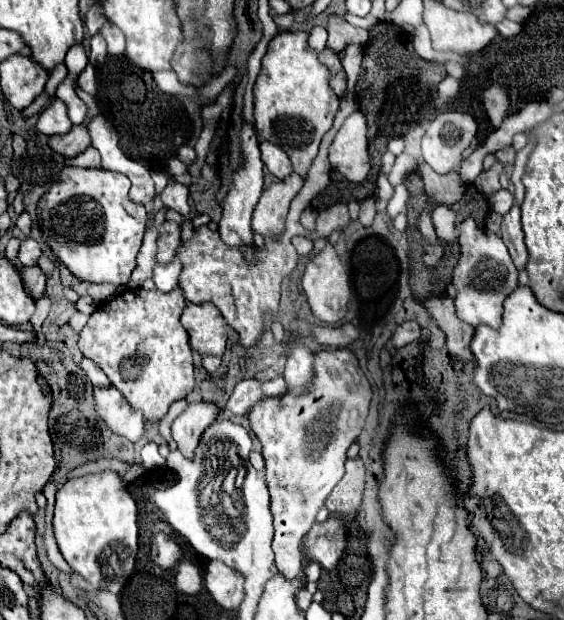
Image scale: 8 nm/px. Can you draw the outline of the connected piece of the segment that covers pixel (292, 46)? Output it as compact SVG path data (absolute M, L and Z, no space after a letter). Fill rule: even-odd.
M285 31L271 39L255 81L255 129L259 139L271 141L289 153L293 171L305 177L313 163L321 137L331 129L339 111L339 97L329 85L331 71L307 43L309 31Z

